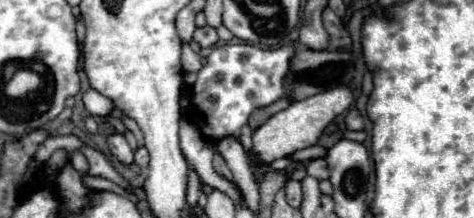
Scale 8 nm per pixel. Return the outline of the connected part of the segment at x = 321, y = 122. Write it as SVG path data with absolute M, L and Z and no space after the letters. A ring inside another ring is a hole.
M336 86L330 90L324 90L320 94L314 94L310 98L304 98L300 102L292 102L286 110L274 114L266 124L262 124L262 128L254 130L252 140L254 140L254 152L258 154L258 158L266 164L274 162L276 158L284 158L294 154L296 150L308 148L312 144L318 142L318 138L322 136L322 132L326 130L326 126L330 122L334 122L342 112L346 112L350 106L354 104L354 94L350 86Z

